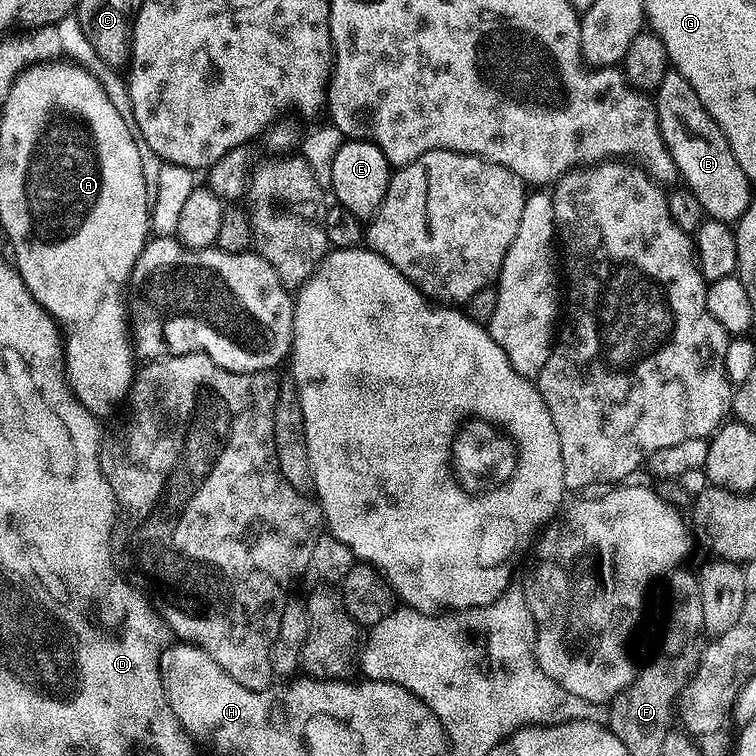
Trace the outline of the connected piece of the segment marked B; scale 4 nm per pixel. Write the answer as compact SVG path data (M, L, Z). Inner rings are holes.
M669 70L654 93L654 103L660 133L676 164L679 179L692 191L694 198L698 198L705 217L725 222L740 220L754 198L754 186L746 178L742 166L738 166L738 158L734 158L726 134L722 134L718 122L710 118L698 94L694 94L694 86L690 86L682 74Z

